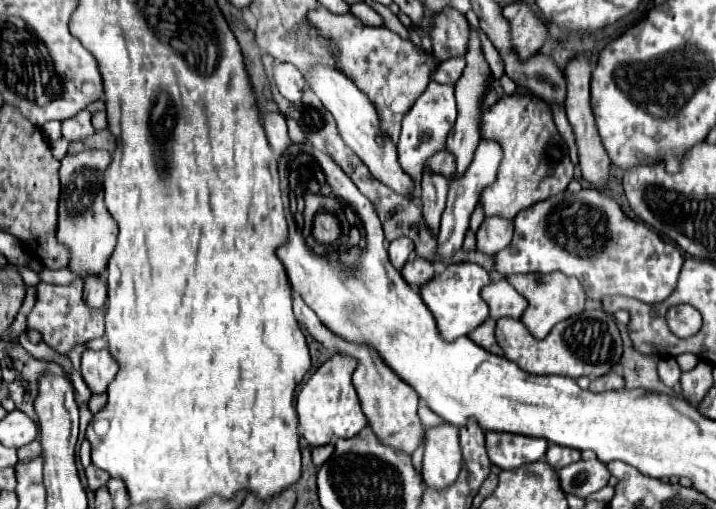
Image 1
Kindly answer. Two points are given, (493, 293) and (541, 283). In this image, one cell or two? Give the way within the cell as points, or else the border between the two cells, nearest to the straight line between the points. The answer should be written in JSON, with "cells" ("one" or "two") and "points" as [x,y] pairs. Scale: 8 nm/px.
{"cells":"two","points":[[506,278],[508,284],[513,285],[516,292],[528,301],[528,307],[524,310],[520,319]]}

